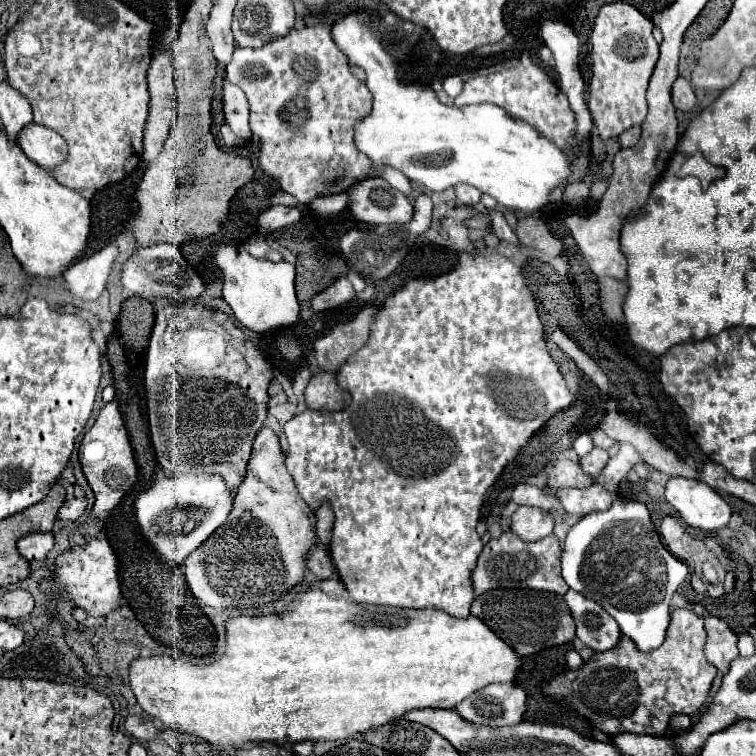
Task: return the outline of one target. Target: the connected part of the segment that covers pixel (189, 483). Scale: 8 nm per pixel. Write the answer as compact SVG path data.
M178 474L178 476L162 476L160 480L156 480L146 492L140 494L134 510L142 536L154 546L154 550L166 562L182 566L186 556L194 548L198 548L198 544L202 544L218 526L222 526L228 520L232 506L234 506L234 492L228 490L220 474Z

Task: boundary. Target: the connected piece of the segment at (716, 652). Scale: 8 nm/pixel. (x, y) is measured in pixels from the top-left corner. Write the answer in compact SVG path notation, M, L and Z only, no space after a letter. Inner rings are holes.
M716 616L704 618L708 642L706 642L706 658L714 664L722 674L728 672L730 662L738 656L738 636L728 628L728 624Z

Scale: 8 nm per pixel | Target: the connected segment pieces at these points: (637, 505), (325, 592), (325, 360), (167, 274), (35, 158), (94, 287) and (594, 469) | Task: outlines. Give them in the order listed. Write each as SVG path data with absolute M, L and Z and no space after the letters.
M618 498L610 510L592 512L570 528L562 552L562 576L572 590L604 606L618 622L622 634L628 636L640 652L652 652L664 642L666 628L670 624L670 600L676 588L688 578L688 566L664 548L650 520L650 512L642 502Z
M322 580L314 582L308 592L300 594L284 612L276 616L262 616L262 618L228 618L226 620L226 656L218 660L218 664L186 664L172 656L150 656L150 658L136 658L130 664L130 686L132 692L142 706L142 710L160 720L168 728L176 728L188 734L202 736L210 744L218 746L220 750L226 748L242 748L246 742L276 742L276 744L296 744L302 740L322 742L322 740L348 740L354 734L368 732L372 728L390 724L402 718L408 710L416 708L456 708L464 698L474 694L476 690L492 684L492 682L512 682L522 668L522 660L514 652L510 644L506 644L494 630L482 624L480 618L454 618L448 616L444 610L424 608L424 610L410 610L410 608L392 608L392 606L372 606L372 604L358 604L350 598L342 580Z
M364 306L354 320L334 326L324 338L320 338L314 344L320 368L336 372L352 354L356 354L370 338L370 326L378 312L378 306Z
M154 244L136 250L132 256L124 260L120 280L122 288L132 294L138 294L142 298L172 298L180 304L184 302L196 304L202 292L206 290L206 284L200 278L200 274L186 262L180 250L172 244Z
M34 122L30 124L30 128L22 130L22 136L18 136L18 144L32 162L48 172L54 172L68 154L66 142L58 132Z
M108 244L92 256L82 258L64 274L66 288L82 300L96 300L106 288L110 270L118 260L118 254L118 246Z
M594 448L590 454L586 454L586 456L580 458L580 464L582 464L582 470L584 470L586 474L590 474L592 478L596 478L596 476L600 474L600 470L606 466L608 458L610 458L610 456L608 456L606 450Z

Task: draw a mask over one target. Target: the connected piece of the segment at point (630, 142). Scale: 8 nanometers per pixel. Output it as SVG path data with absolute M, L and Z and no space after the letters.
M632 126L630 130L626 130L626 132L620 136L620 144L622 144L622 148L630 148L630 146L634 146L634 144L640 140L640 134L642 134L642 128L640 128L640 126Z

